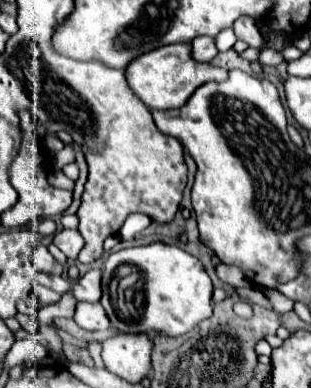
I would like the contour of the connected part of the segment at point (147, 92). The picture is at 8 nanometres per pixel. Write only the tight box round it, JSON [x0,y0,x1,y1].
[125,43,227,109]

